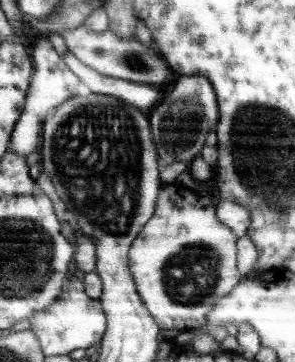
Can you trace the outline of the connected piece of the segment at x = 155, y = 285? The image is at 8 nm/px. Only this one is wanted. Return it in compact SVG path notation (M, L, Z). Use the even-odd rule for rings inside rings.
M167 184L163 193L159 193L159 213L155 221L139 232L139 241L131 251L131 269L135 269L135 281L139 281L139 293L147 301L151 317L158 321L164 339L174 341L183 332L201 328L206 321L207 313L241 281L237 271L237 237L232 229L215 217L215 203L211 197L201 197L191 189L179 185Z

